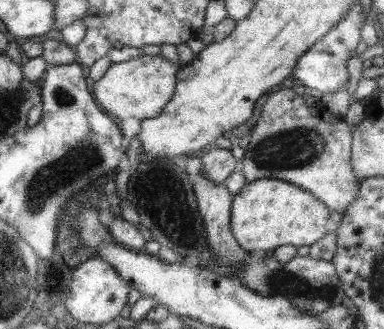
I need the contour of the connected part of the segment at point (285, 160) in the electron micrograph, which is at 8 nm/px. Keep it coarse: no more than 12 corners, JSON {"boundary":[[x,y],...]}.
{"boundary":[[284,87],[239,167],[342,213],[361,179],[340,116]]}

